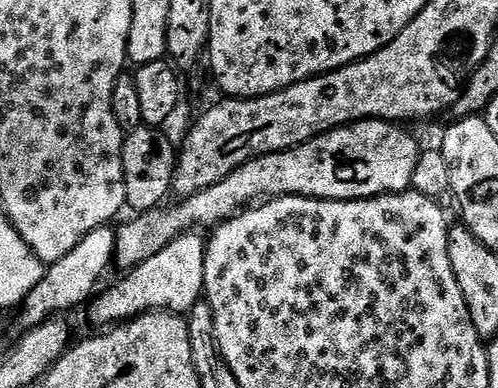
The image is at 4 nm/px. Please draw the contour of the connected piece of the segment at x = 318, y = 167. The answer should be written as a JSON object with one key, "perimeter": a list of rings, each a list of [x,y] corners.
{"perimeter":[[[362,119],[359,123],[334,127],[316,139],[310,139],[296,147],[250,159],[248,163],[231,172],[229,177],[217,181],[217,185],[201,189],[196,195],[180,198],[176,207],[164,205],[153,211],[142,212],[132,223],[118,224],[115,233],[114,266],[123,267],[122,269],[133,268],[139,263],[149,261],[149,257],[161,253],[161,249],[168,247],[177,237],[203,229],[199,227],[214,229],[220,223],[232,219],[240,211],[260,201],[276,199],[282,195],[300,195],[310,199],[372,199],[378,195],[400,194],[412,186],[413,175],[417,173],[417,161],[421,154],[418,141],[403,127],[406,126],[385,119]]]}

